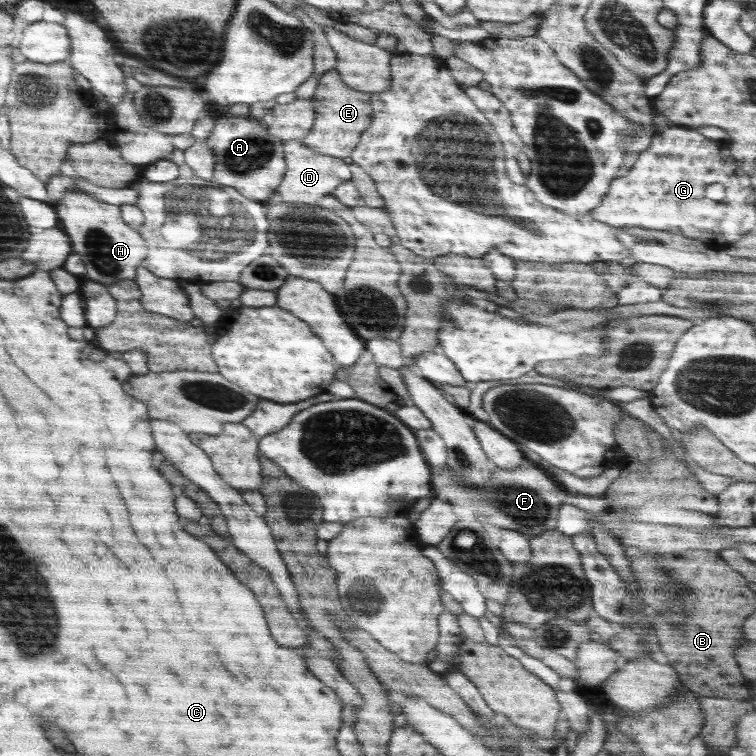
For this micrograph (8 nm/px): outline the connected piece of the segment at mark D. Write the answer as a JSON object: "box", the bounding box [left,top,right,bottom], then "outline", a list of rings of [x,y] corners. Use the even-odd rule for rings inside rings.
{"box":[278,140,350,204],"outline":[[[300,140],[284,141],[284,153],[286,164],[286,176],[282,184],[278,186],[278,199],[284,202],[302,202],[302,204],[314,204],[322,196],[330,194],[334,188],[338,188],[344,180],[350,180],[350,168],[346,162],[328,156],[326,154],[316,154],[310,150]]]}

